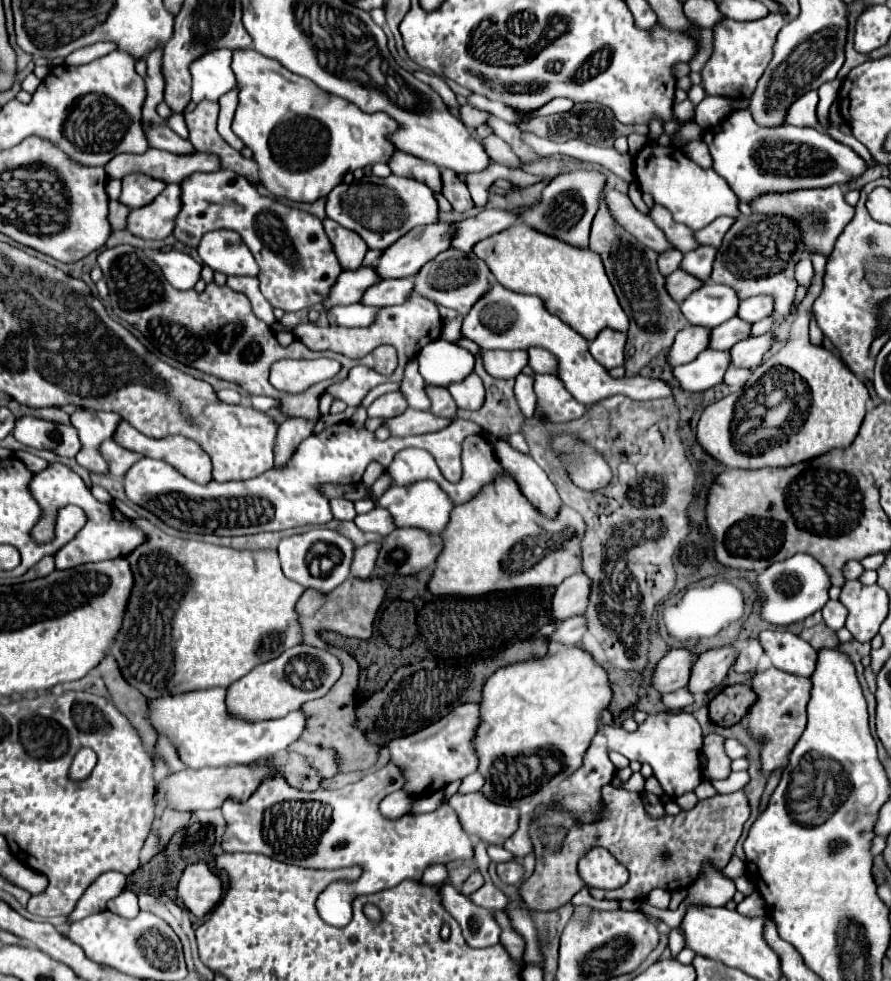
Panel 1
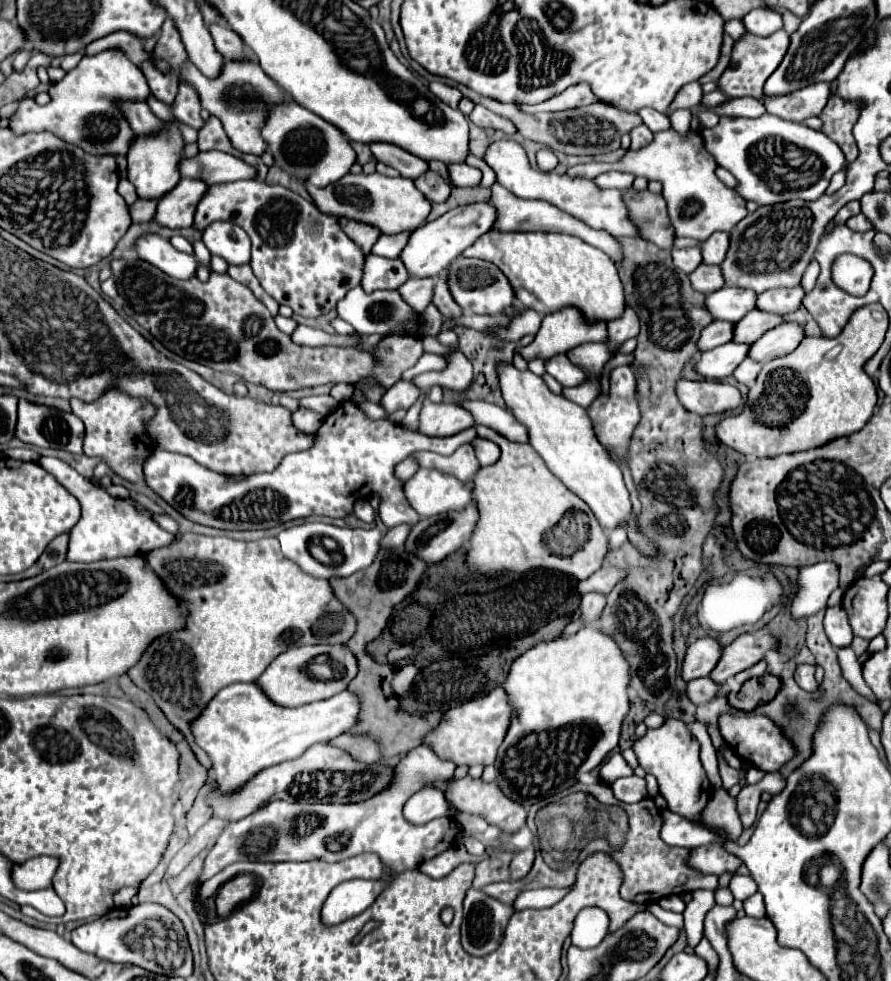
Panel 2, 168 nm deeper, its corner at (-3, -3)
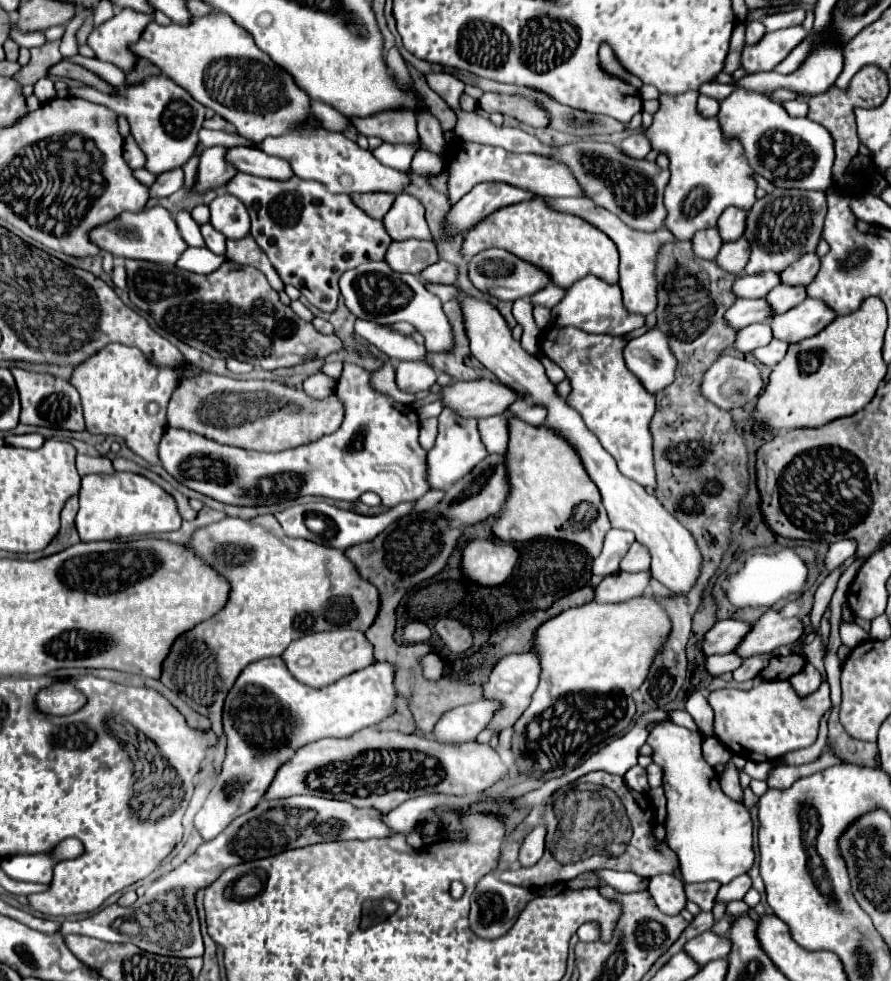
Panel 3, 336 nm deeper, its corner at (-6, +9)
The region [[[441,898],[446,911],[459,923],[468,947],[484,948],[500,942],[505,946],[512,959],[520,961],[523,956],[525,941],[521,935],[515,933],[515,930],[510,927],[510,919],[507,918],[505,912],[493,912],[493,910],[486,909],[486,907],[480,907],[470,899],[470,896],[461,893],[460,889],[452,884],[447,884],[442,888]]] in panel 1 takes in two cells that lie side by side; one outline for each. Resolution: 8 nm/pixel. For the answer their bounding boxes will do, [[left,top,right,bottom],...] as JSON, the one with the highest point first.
[[442,884,501,948],[494,911,525,961]]

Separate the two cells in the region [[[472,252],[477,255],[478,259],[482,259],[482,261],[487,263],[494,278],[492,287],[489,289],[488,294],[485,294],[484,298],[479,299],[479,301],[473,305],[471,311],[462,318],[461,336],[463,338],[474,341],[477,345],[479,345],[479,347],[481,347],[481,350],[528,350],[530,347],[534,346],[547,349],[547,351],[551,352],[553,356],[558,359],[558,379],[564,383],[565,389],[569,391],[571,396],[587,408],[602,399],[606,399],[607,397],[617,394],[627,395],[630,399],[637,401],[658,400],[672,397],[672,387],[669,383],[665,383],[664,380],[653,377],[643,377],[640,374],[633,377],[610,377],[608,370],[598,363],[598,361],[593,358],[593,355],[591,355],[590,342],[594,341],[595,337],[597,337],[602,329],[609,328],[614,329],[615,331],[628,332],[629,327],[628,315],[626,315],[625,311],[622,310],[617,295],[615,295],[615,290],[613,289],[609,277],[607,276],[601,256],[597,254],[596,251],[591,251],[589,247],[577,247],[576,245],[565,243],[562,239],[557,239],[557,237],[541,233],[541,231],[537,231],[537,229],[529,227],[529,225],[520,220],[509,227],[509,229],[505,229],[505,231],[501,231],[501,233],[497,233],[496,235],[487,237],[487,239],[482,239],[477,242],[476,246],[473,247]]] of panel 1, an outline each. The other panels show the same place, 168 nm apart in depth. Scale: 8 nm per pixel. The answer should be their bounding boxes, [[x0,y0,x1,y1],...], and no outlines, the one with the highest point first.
[[472,220,628,341],[461,281,672,408]]

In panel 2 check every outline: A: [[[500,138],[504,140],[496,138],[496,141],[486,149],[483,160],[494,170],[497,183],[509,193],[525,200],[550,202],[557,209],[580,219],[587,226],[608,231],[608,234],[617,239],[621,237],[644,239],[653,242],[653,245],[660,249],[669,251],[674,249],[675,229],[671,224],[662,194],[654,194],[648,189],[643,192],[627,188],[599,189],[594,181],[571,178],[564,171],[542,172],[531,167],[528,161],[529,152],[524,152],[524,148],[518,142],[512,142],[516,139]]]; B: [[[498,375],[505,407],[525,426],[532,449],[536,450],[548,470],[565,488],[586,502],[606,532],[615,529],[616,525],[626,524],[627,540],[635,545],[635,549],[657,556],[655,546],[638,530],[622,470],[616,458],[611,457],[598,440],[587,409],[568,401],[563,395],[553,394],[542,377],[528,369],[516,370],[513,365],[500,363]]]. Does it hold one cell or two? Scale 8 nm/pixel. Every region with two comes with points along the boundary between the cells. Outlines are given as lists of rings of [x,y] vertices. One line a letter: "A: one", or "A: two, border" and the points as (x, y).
A: two, border (624, 188), (623, 202), (627, 206), (629, 217), (639, 229), (641, 238)
B: one

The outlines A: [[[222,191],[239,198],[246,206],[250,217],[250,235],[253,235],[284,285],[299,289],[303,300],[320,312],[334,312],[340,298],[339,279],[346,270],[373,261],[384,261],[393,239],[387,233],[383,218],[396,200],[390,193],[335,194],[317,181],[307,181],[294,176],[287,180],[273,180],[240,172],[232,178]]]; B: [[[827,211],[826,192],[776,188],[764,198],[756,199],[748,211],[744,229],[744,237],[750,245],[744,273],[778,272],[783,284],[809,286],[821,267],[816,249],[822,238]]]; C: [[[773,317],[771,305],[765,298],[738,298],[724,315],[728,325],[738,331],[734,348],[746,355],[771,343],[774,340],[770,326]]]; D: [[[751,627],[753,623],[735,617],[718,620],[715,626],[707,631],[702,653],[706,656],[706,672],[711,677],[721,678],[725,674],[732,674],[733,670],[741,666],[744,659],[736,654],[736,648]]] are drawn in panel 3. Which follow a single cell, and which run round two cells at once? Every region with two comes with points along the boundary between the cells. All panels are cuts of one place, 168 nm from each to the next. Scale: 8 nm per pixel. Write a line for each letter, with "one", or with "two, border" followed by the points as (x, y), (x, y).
A: two, border (350, 195), (350, 199), (360, 209), (368, 215), (382, 220)
B: two, border (815, 251), (804, 253), (779, 272)
C: two, border (769, 323), (751, 323), (738, 331)
D: two, border (735, 651), (713, 653), (706, 657)

